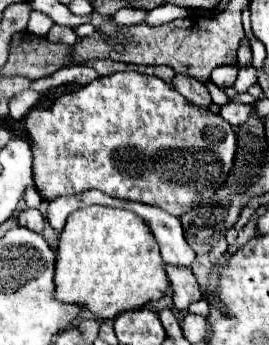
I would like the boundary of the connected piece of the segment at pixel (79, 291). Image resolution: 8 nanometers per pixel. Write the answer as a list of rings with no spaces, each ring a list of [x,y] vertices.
[[[88,206],[68,216],[56,252],[56,296],[86,306],[102,320],[160,300],[168,286],[166,266],[148,224],[138,214],[110,206]]]

